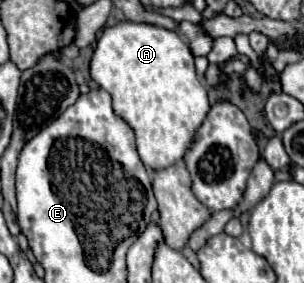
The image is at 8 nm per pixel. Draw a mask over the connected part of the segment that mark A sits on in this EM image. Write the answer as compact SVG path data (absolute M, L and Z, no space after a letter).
M127 19L105 27L97 39L97 47L91 59L91 77L113 97L113 109L117 115L133 127L139 157L147 167L163 169L183 159L195 129L203 123L209 111L209 99L205 85L197 79L193 55L177 31L169 31L151 23L133 23Z

